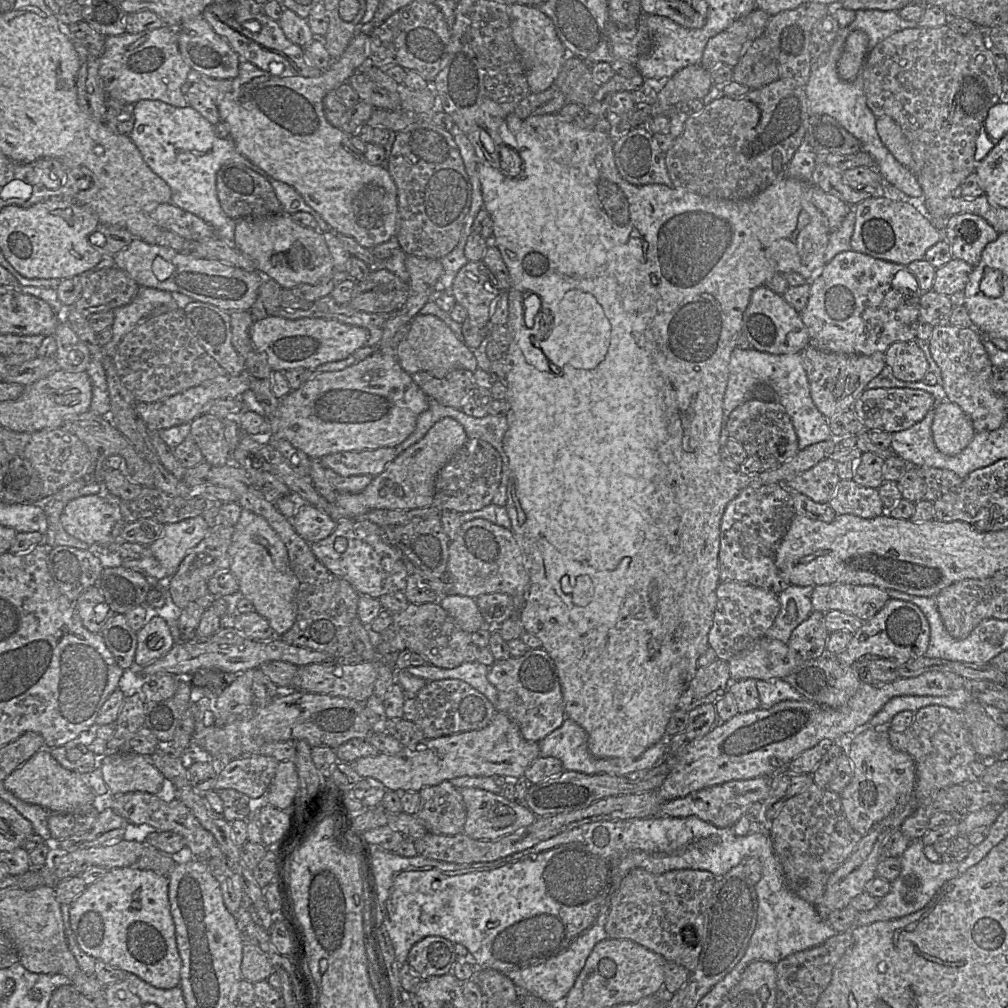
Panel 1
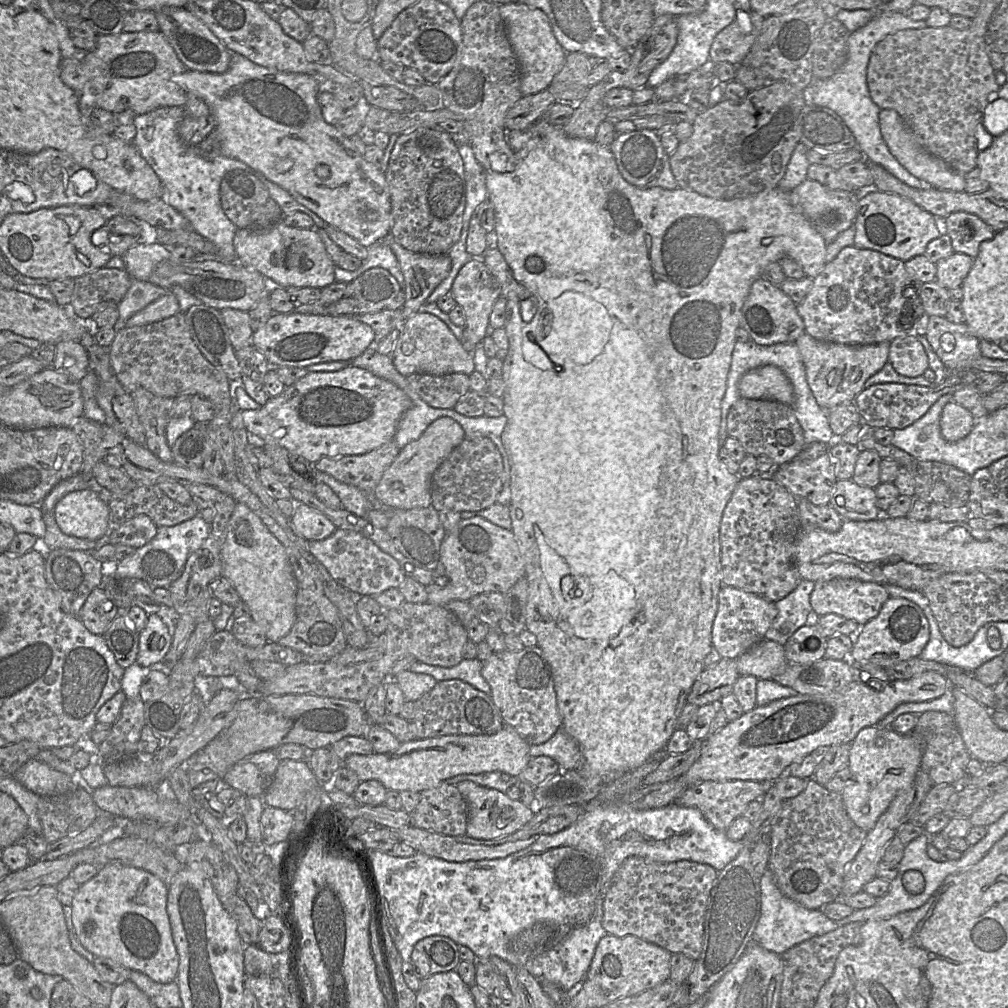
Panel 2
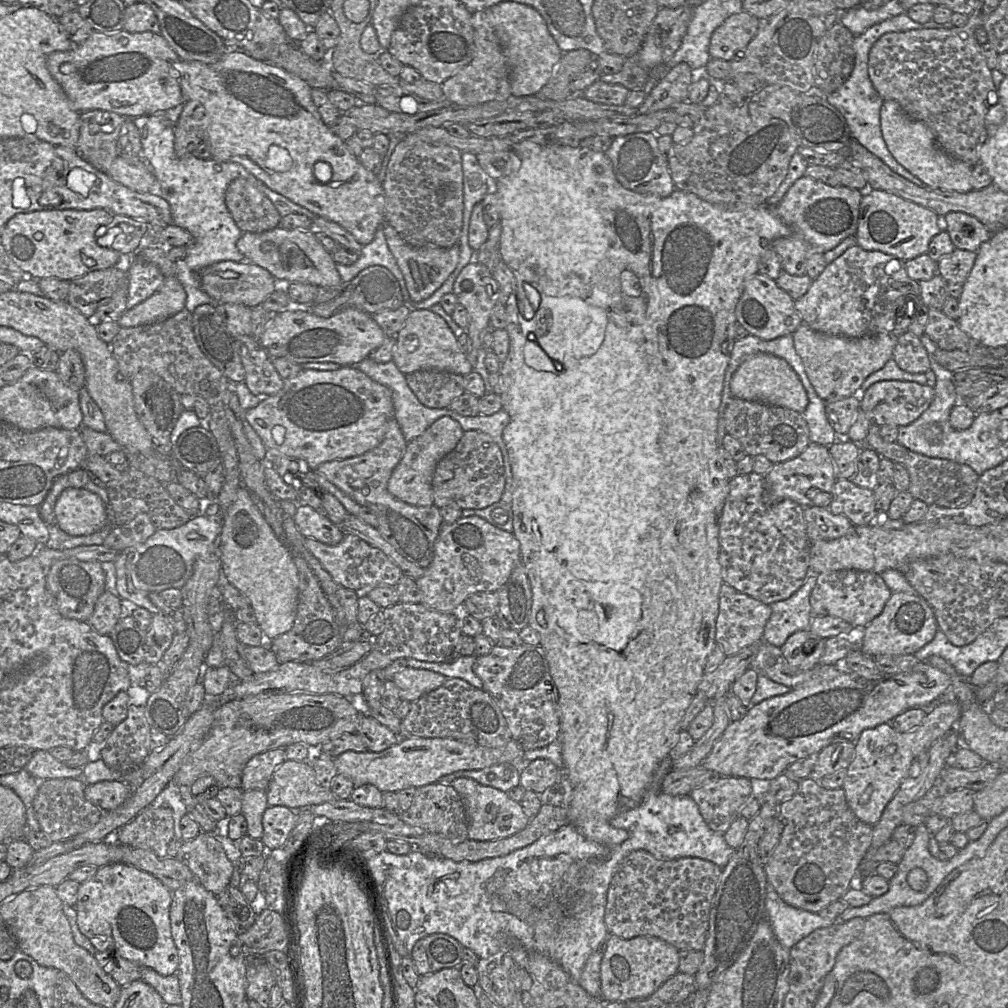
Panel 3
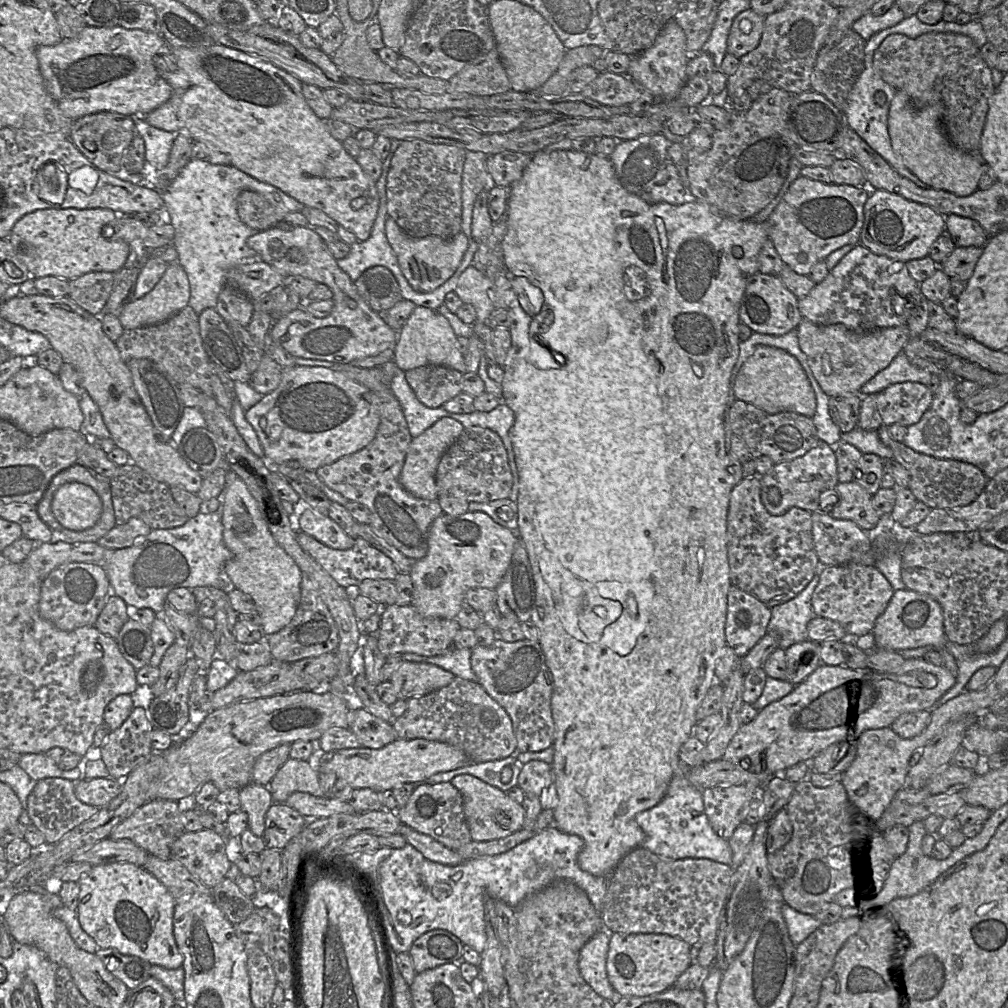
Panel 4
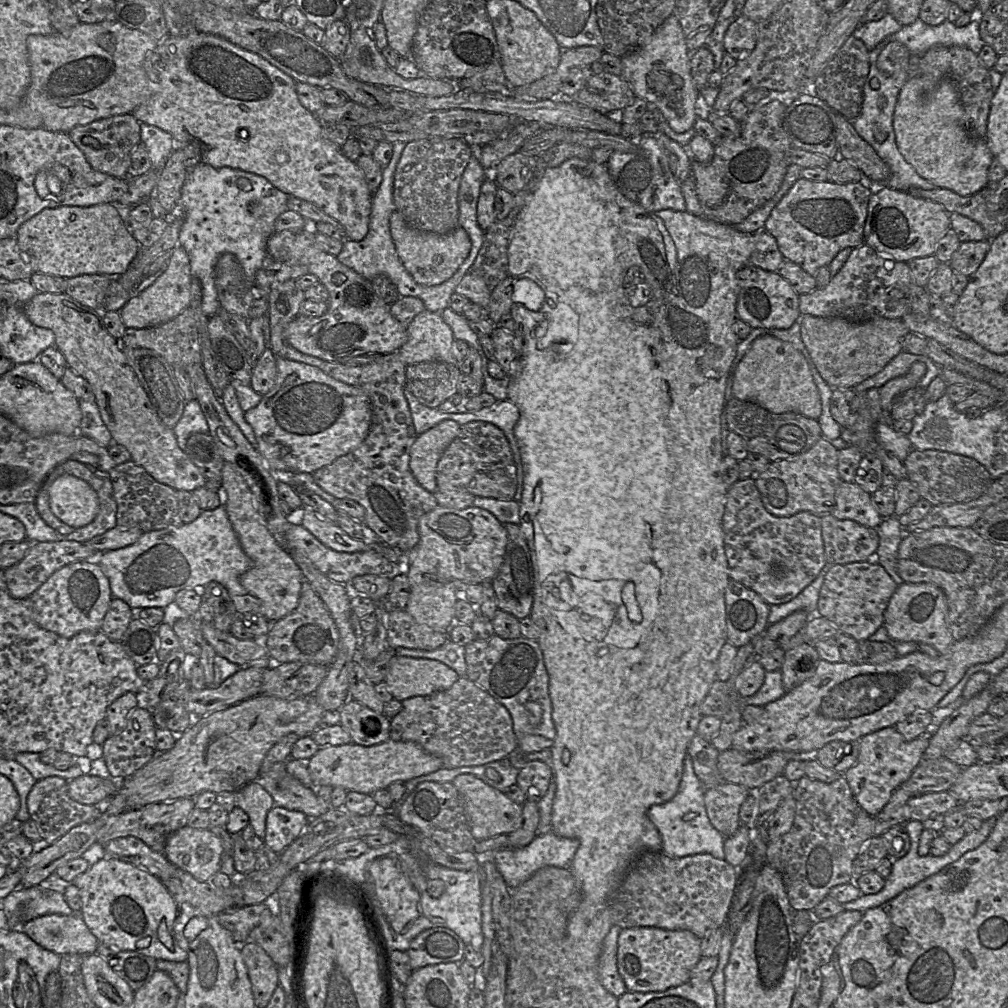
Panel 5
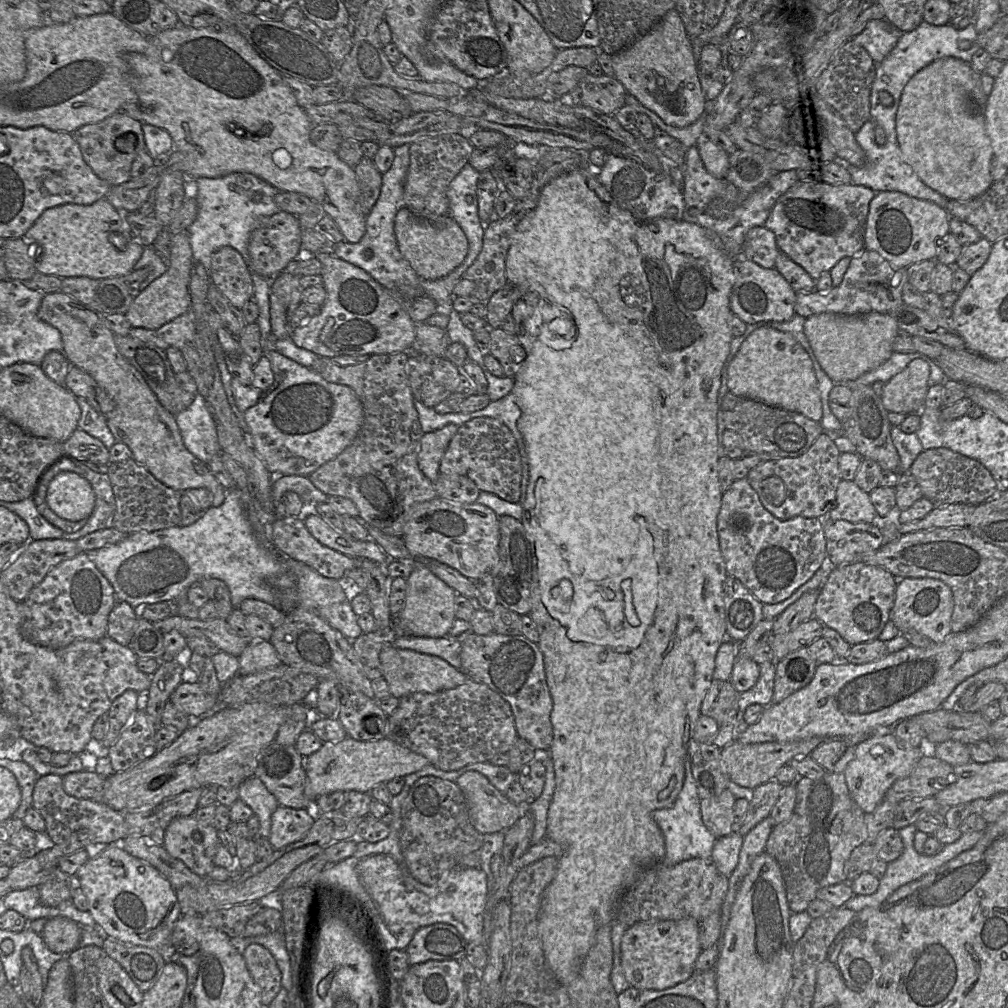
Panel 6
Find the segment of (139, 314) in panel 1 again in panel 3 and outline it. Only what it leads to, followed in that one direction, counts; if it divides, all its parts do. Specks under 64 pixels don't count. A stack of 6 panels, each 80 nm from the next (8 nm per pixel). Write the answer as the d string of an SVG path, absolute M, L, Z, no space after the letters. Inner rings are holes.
M134 256L126 279L128 283L127 310L152 296L163 284L165 276L159 268L140 256Z

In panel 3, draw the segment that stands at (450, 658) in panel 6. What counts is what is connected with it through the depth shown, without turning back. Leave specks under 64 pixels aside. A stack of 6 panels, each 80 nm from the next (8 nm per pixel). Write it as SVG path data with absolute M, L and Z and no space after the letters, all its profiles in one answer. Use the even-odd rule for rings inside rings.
M473 654L471 656L460 655L452 663L438 663L419 661L413 658L408 658L407 665L415 669L426 669L437 672L448 678L460 678L467 681L475 688L482 689L483 683L481 679L474 673L473 665L477 657Z

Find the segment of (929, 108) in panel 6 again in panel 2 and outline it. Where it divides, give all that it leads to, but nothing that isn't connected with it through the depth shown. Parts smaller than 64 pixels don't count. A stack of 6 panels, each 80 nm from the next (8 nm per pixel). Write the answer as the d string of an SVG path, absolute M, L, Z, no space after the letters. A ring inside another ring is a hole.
M882 109L879 113L879 126L881 135L891 154L913 176L917 177L930 187L939 190L953 192L965 191L965 176L955 172L943 160L929 154L921 146L914 133L906 125L897 111L893 109Z

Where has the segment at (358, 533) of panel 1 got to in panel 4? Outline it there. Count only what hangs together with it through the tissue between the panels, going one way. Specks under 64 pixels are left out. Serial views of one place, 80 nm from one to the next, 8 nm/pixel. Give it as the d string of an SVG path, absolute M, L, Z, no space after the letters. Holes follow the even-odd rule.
M297 532L297 540L302 550L311 556L340 586L346 589L348 597L353 600L360 595L358 586L365 579L387 579L394 580L398 572L386 555L372 547L367 541L355 538L354 545L347 550L336 550L317 541L312 536Z

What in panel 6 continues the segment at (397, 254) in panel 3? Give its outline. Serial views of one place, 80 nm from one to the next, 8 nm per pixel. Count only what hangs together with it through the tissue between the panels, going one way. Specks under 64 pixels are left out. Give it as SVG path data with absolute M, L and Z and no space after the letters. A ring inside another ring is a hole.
M401 208L395 217L394 232L400 253L423 279L437 280L454 271L466 258L468 240L451 216L427 219L416 216L408 208Z

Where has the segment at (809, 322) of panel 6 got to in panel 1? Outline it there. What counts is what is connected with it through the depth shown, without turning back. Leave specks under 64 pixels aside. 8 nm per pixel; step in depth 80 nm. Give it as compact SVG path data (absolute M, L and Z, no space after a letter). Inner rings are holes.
M809 344L802 353L812 399L827 419L853 408L854 402L866 389L867 384L886 366L883 352L872 355L834 353Z

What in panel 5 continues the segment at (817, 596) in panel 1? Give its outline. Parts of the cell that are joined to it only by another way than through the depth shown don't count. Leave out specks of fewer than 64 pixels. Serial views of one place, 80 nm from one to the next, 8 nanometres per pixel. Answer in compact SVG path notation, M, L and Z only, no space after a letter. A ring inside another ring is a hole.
M875 559L830 566L820 588L816 614L834 623L839 632L852 637L858 642L868 640L883 625L884 611L897 586Z

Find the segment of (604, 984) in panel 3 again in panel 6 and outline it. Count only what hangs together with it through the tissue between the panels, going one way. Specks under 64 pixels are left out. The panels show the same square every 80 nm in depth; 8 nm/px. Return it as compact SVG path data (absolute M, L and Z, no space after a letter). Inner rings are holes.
M695 918L681 920L651 920L629 927L622 938L621 964L631 987L664 990L689 979L702 948L699 941L700 921Z

